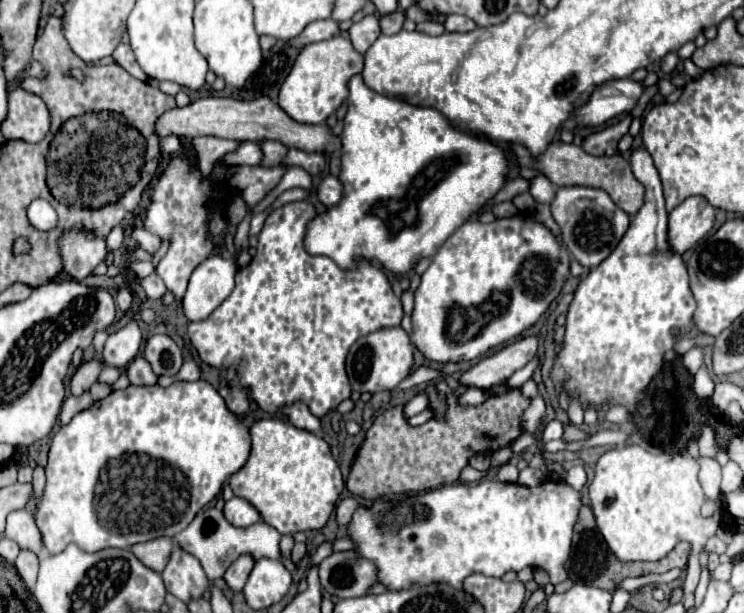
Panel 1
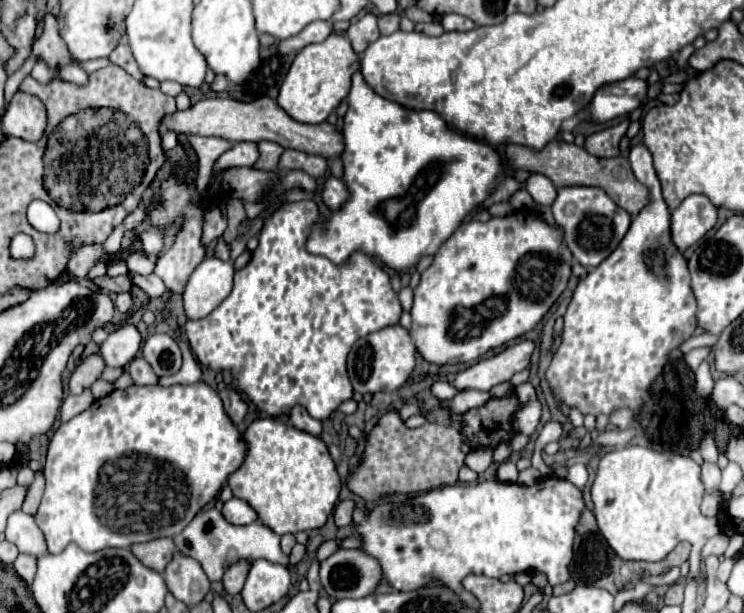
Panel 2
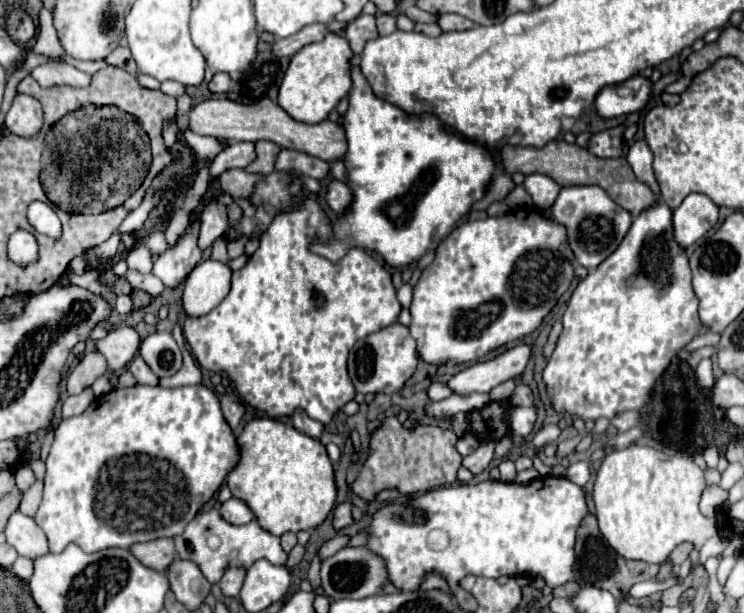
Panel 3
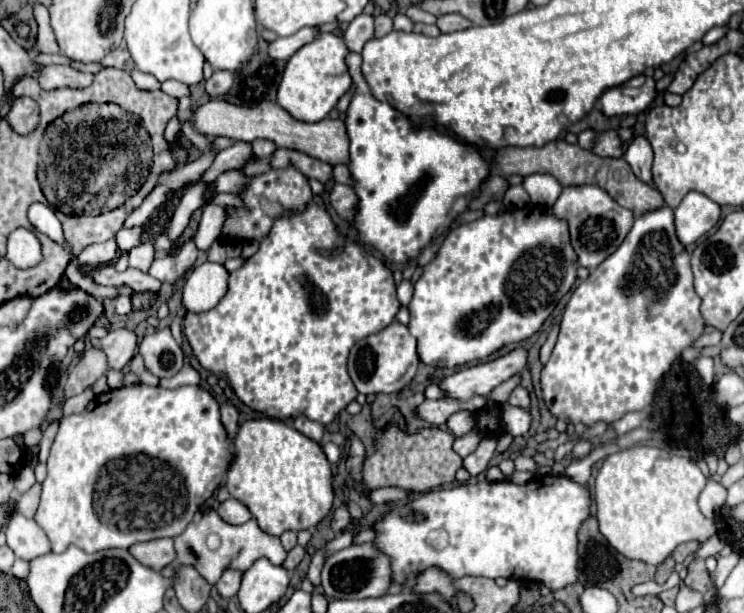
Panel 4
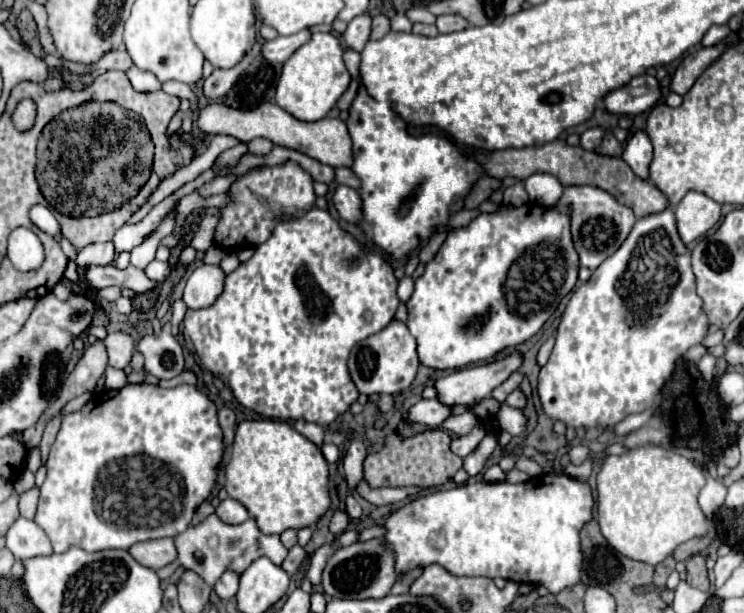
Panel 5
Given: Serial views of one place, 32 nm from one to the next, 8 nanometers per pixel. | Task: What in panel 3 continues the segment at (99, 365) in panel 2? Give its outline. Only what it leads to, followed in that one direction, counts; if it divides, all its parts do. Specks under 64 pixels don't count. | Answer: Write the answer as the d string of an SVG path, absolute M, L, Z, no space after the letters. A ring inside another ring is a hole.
M88 352L82 356L80 364L68 376L68 394L80 394L84 388L92 386L96 378L106 372L106 360L100 352Z

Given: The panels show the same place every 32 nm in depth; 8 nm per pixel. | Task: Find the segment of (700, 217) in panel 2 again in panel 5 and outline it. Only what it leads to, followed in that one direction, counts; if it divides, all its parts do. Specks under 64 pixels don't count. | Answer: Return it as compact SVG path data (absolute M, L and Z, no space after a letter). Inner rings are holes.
M688 192L674 212L678 234L684 244L704 236L720 220L720 204L700 192Z

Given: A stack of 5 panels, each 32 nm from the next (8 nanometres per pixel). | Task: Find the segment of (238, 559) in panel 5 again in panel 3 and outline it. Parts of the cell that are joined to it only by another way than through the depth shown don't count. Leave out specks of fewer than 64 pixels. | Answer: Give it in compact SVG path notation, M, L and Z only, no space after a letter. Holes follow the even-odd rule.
M214 508L208 512L198 512L186 530L180 536L174 536L174 542L177 555L186 560L194 560L210 582L218 582L224 570L230 566L250 568L260 558L266 558L268 562L277 565L285 565L288 560L287 553L280 548L280 538L264 530L256 520L244 526L234 526L228 524Z

